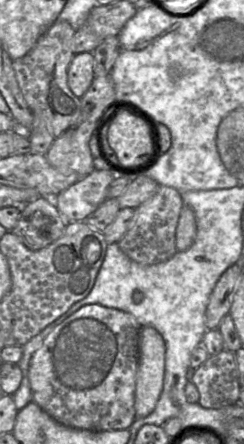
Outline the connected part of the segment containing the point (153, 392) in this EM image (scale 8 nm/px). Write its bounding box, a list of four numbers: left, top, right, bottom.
[134,326,165,419]

